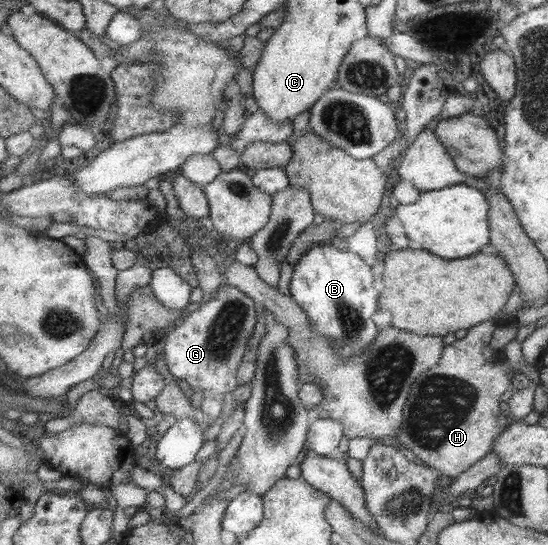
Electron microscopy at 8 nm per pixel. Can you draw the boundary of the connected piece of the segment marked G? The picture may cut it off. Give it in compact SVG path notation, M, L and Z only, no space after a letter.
M226 285L214 297L191 309L182 323L172 330L162 348L169 372L185 380L193 392L203 392L202 410L216 420L226 402L226 394L238 388L238 369L244 361L255 333L259 305L242 290Z

